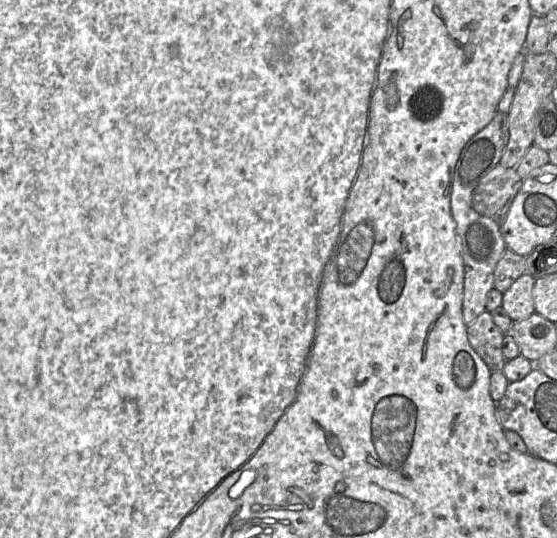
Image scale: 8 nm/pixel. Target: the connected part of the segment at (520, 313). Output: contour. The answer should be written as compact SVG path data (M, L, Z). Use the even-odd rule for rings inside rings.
M524 273L503 293L502 307L513 321L527 318L535 312L534 283L535 279Z

